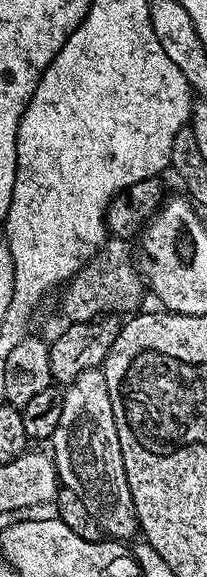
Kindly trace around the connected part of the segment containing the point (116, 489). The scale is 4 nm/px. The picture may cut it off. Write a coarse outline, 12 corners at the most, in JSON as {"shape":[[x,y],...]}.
{"shape":[[104,368],[64,390],[57,476],[102,534],[137,537]]}

